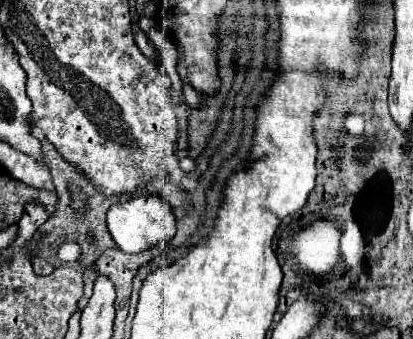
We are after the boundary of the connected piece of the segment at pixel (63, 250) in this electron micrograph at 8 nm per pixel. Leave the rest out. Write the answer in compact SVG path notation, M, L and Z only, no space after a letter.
M76 243L62 244L58 248L57 256L62 261L65 262L74 262L77 261L80 257L81 248Z

